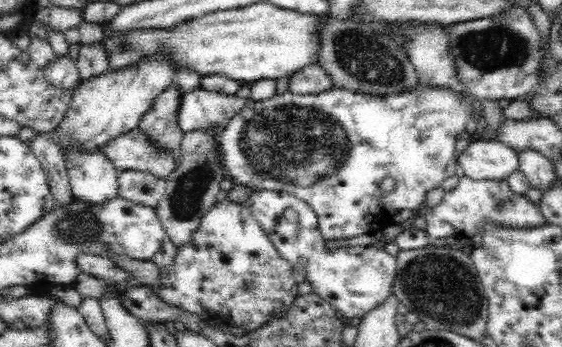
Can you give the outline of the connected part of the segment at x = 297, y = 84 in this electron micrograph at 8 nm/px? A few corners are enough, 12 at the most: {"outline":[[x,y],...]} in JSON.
{"outline":[[317,63],[288,78],[288,90],[299,95],[334,87]]}

